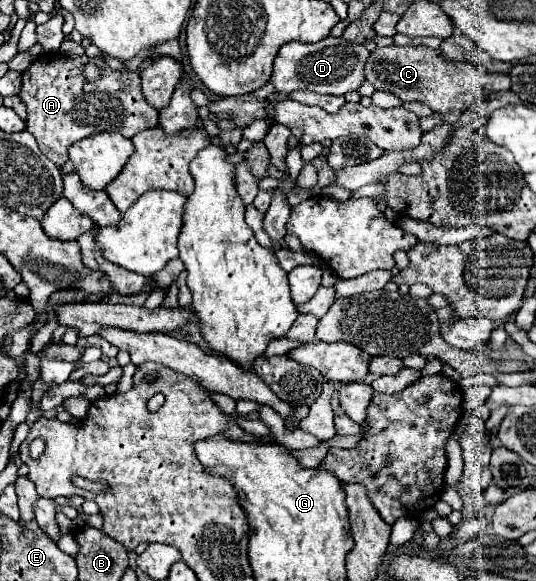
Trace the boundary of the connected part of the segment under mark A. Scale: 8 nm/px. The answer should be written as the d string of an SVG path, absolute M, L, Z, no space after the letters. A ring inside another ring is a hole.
M62 53L40 57L22 73L20 97L28 109L26 129L36 137L42 153L58 167L66 163L68 147L84 137L116 131L130 139L144 129L158 127L158 113L146 105L140 91L140 75L132 71L112 71L102 57L66 57ZM86 61L104 69L104 75L94 83L82 77L82 65Z

